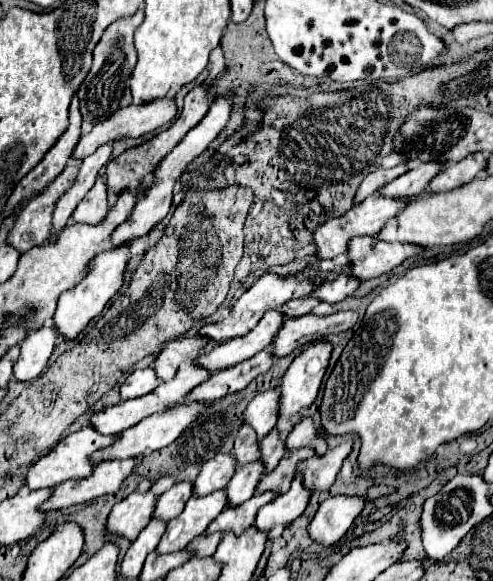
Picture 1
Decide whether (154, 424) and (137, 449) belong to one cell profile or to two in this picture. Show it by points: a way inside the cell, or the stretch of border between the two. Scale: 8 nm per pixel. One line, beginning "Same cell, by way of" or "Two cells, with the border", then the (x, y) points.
Same cell, by way of (143, 435)

